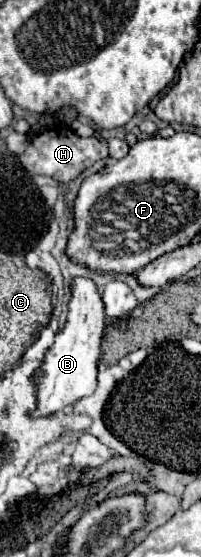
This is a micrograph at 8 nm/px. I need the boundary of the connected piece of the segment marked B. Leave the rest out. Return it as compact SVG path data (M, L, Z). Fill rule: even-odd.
M75 277L71 281L69 315L65 327L55 335L53 345L45 351L43 365L33 373L33 385L37 391L37 407L31 417L49 417L67 407L73 407L79 399L89 397L97 387L97 361L101 355L101 337L105 329L105 303L97 285L87 277Z

